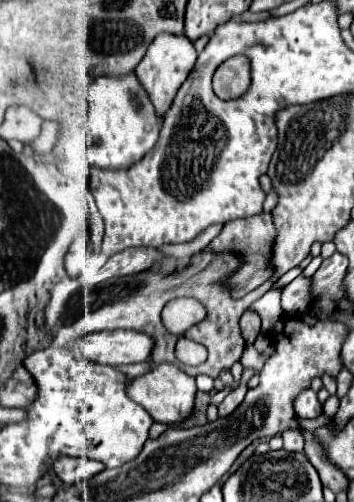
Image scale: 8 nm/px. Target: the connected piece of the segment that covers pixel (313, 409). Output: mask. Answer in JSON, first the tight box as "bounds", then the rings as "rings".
{"bounds":[295,388,321,418],"rings":[[[305,388],[295,398],[295,412],[303,418],[315,418],[321,414],[321,402],[317,400],[317,394],[311,388]]]}

